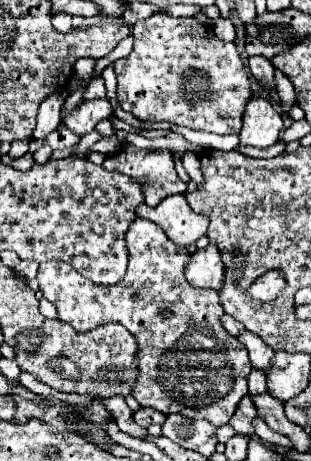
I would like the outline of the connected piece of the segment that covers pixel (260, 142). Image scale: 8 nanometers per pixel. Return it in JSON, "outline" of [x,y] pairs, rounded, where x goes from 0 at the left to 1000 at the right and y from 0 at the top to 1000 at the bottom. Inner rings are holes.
{"outline":[[[810,210],[785,241],[785,271],[772,284],[772,315],[810,315],[855,323],[900,302],[913,275],[907,249],[881,236],[862,215]]]}

